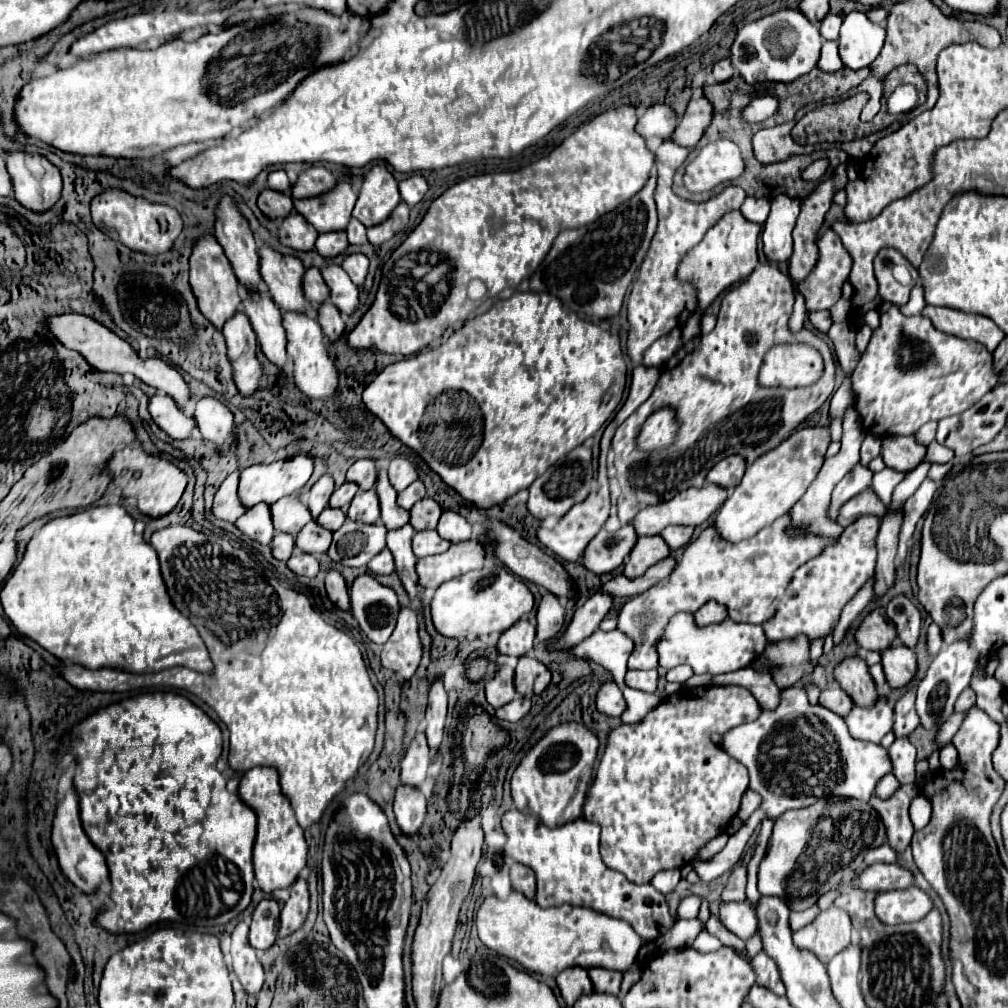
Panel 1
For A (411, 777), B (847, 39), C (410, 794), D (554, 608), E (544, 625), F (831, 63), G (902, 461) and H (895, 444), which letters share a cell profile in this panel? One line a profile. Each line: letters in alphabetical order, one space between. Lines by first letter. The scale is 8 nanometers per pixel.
A
B
C
D E
F
G H

